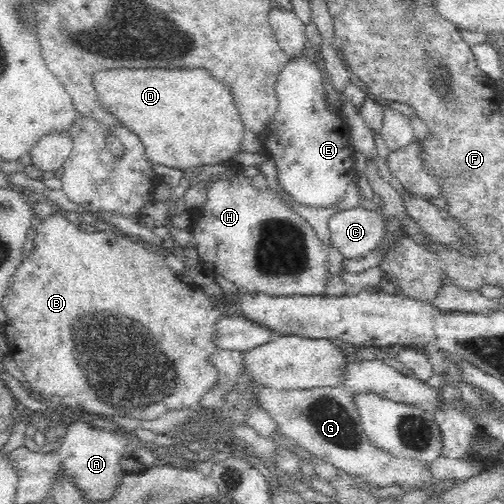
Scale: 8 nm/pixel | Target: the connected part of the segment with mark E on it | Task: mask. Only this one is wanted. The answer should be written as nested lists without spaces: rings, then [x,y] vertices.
[[[309,54],[306,56],[298,56],[298,58],[291,60],[287,66],[284,66],[284,70],[281,71],[275,84],[275,91],[278,99],[276,115],[267,127],[268,130],[262,140],[262,148],[268,155],[268,158],[275,162],[278,173],[277,181],[282,187],[282,190],[285,190],[285,192],[292,197],[294,202],[299,202],[304,206],[329,207],[338,204],[338,202],[341,202],[346,196],[346,188],[348,188],[350,182],[356,178],[357,174],[356,169],[354,169],[354,158],[352,157],[356,150],[353,148],[351,142],[351,129],[346,125],[344,117],[342,117],[338,111],[334,111],[330,106],[330,103],[328,103],[328,100],[326,99],[326,90],[324,89],[324,78],[322,76],[323,73],[317,68],[314,59]]]

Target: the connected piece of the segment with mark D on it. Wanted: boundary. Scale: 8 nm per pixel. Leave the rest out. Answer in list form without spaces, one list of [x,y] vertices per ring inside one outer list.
[[[204,68],[190,70],[104,70],[96,72],[94,87],[98,95],[98,103],[108,113],[114,113],[120,125],[126,126],[144,143],[146,157],[151,163],[184,170],[204,165],[224,164],[232,160],[242,148],[245,125],[242,123],[234,95],[228,85],[218,81]]]

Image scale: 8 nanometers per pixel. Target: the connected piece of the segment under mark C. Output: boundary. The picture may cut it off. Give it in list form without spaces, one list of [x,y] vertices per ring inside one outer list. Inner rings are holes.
[[[360,204],[334,213],[329,229],[333,246],[345,258],[360,258],[377,249],[387,232],[384,217]]]

